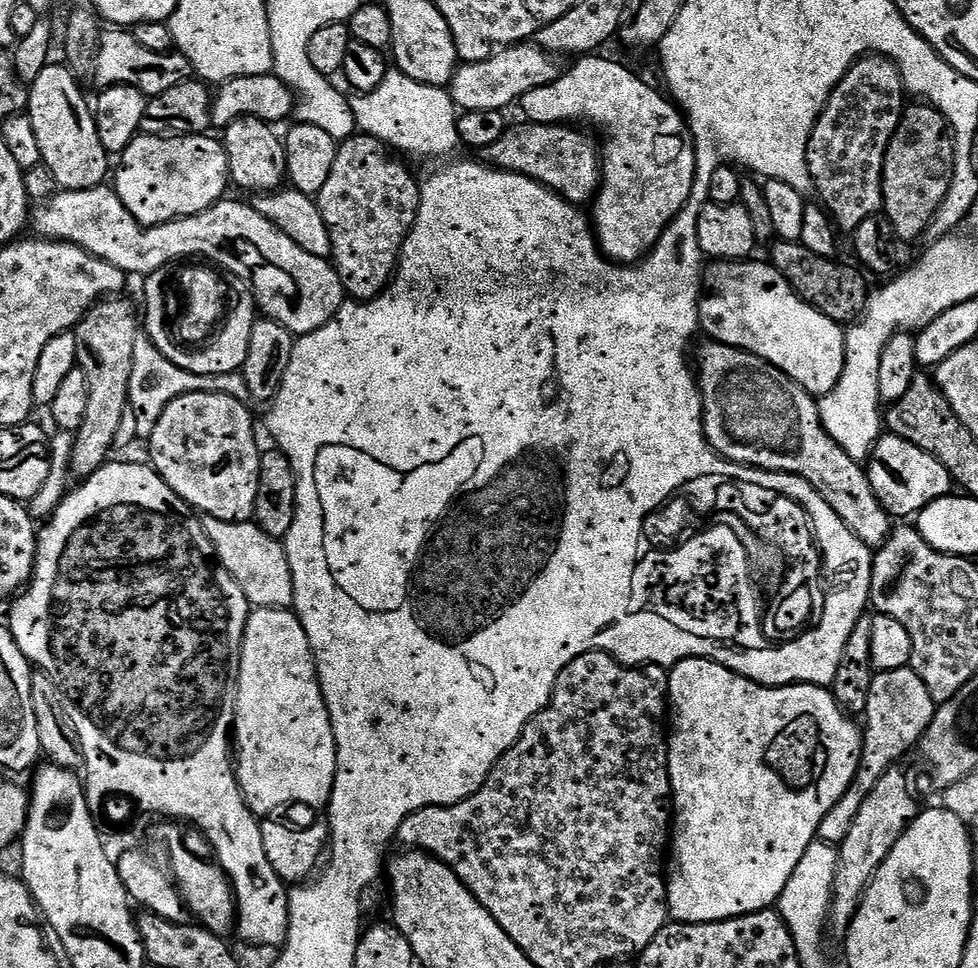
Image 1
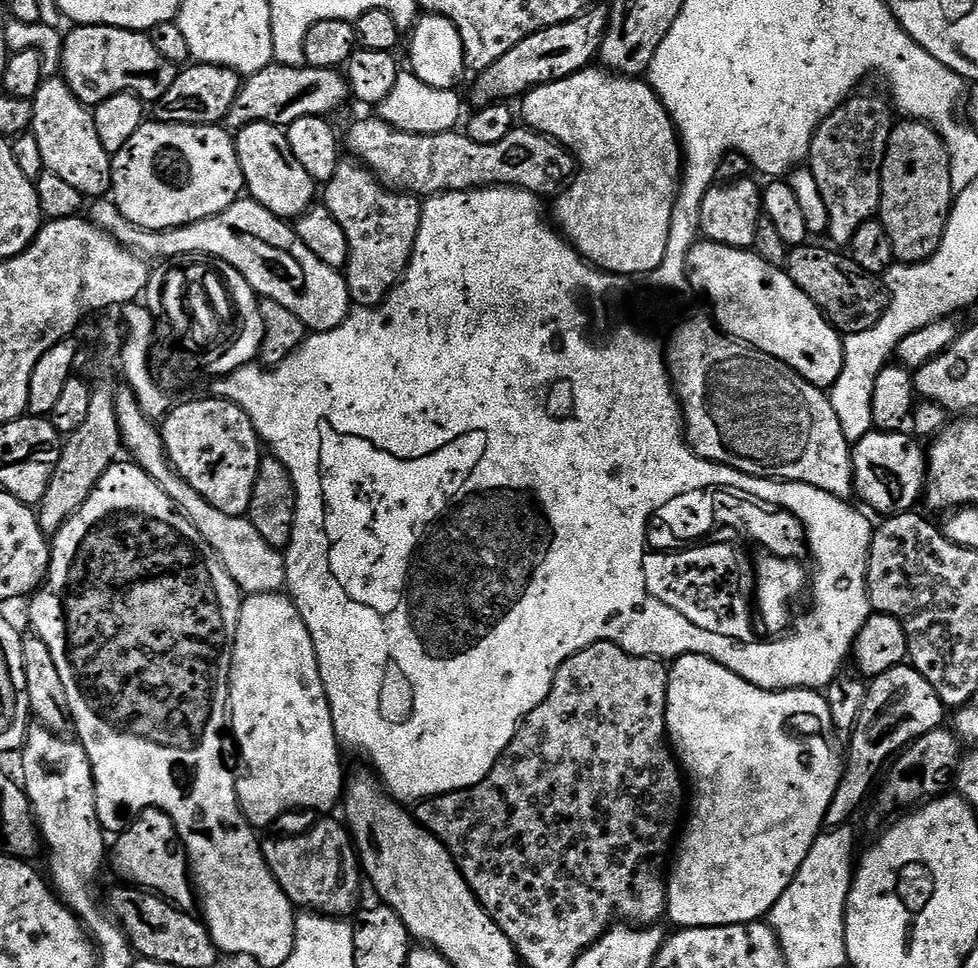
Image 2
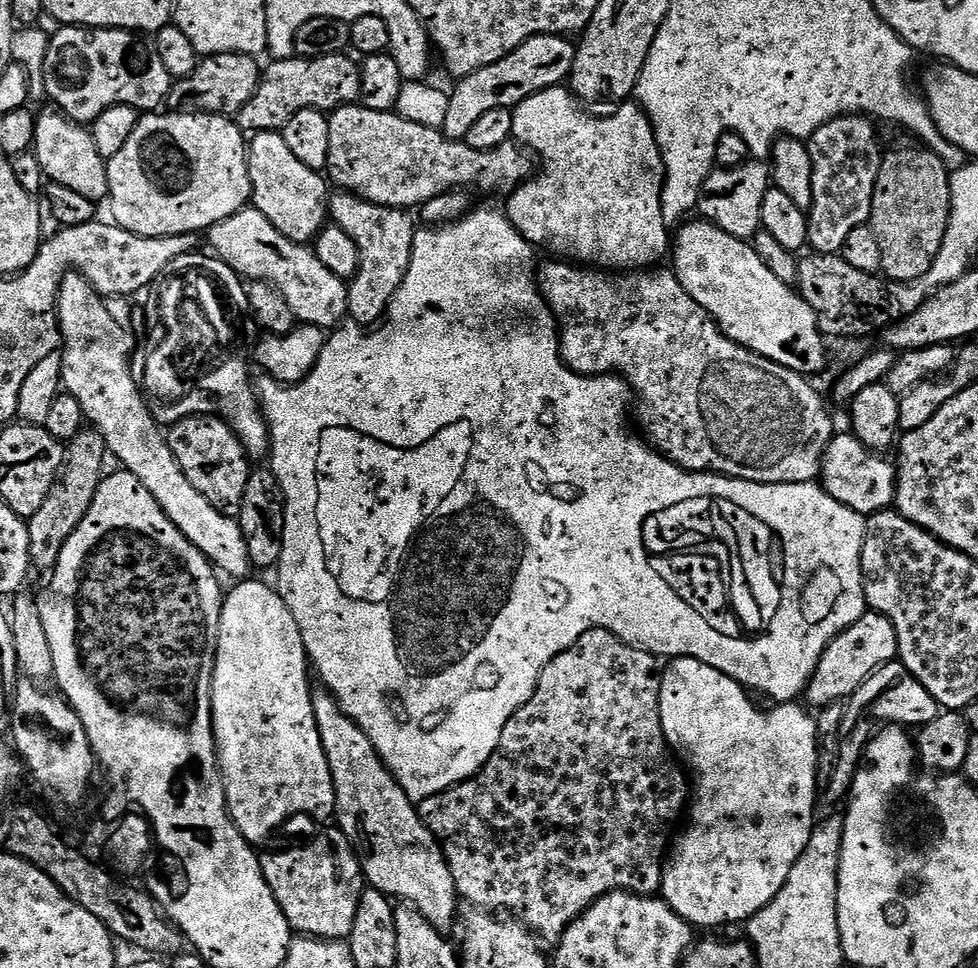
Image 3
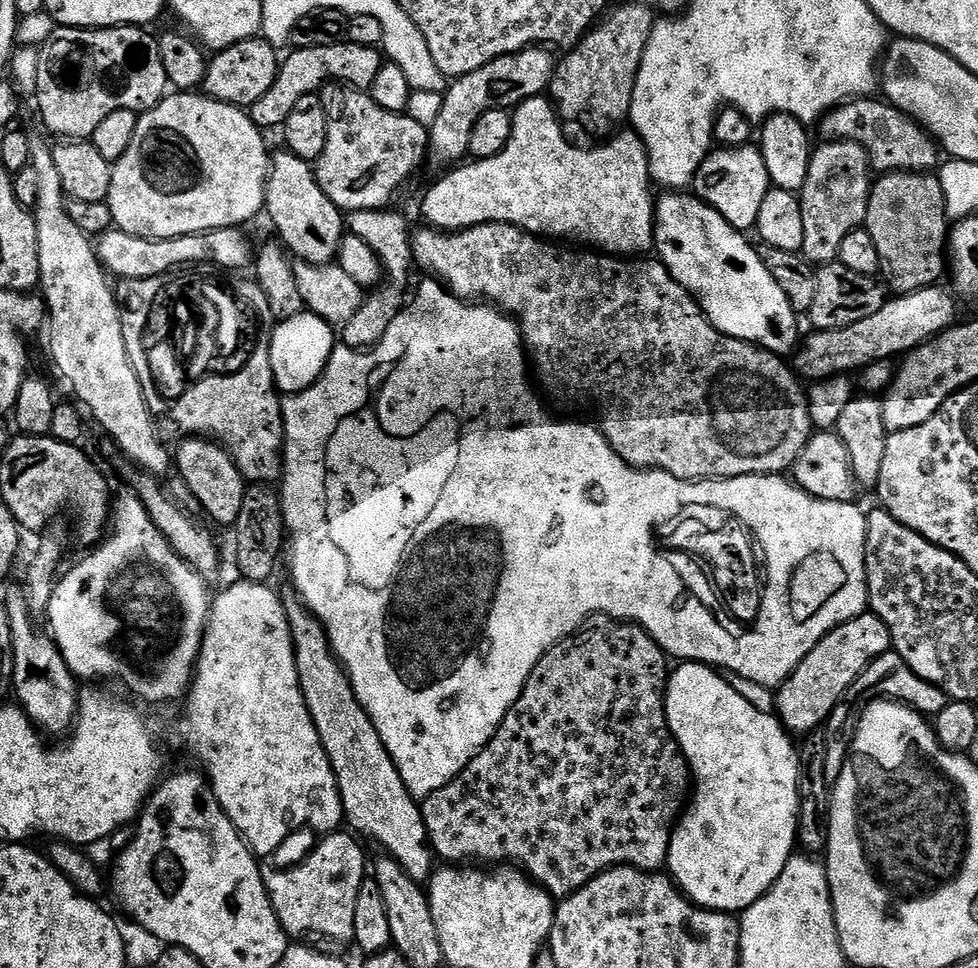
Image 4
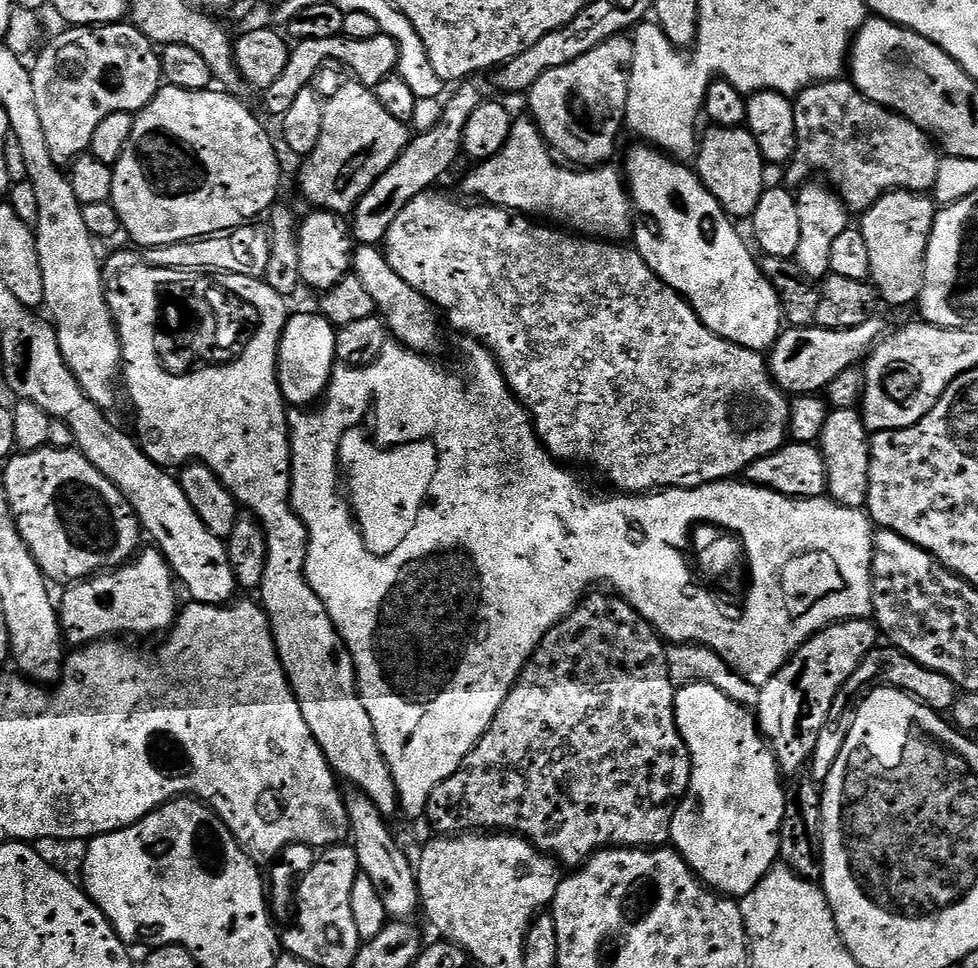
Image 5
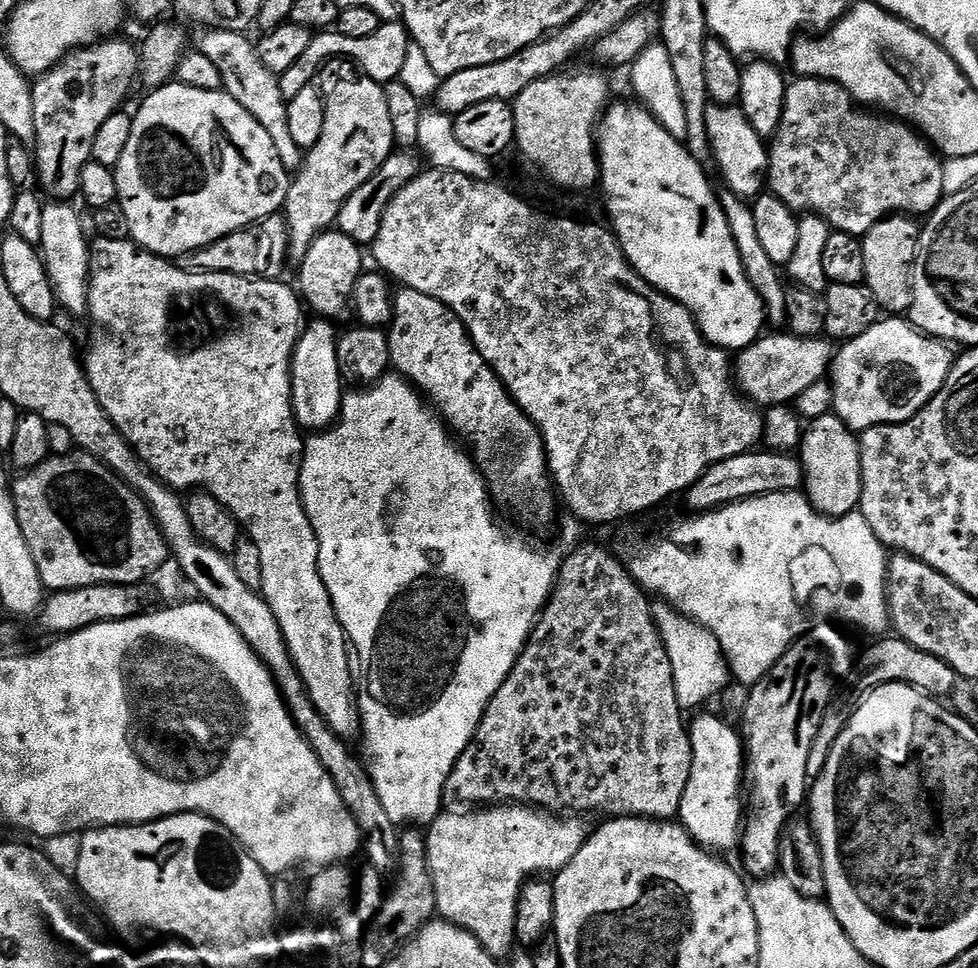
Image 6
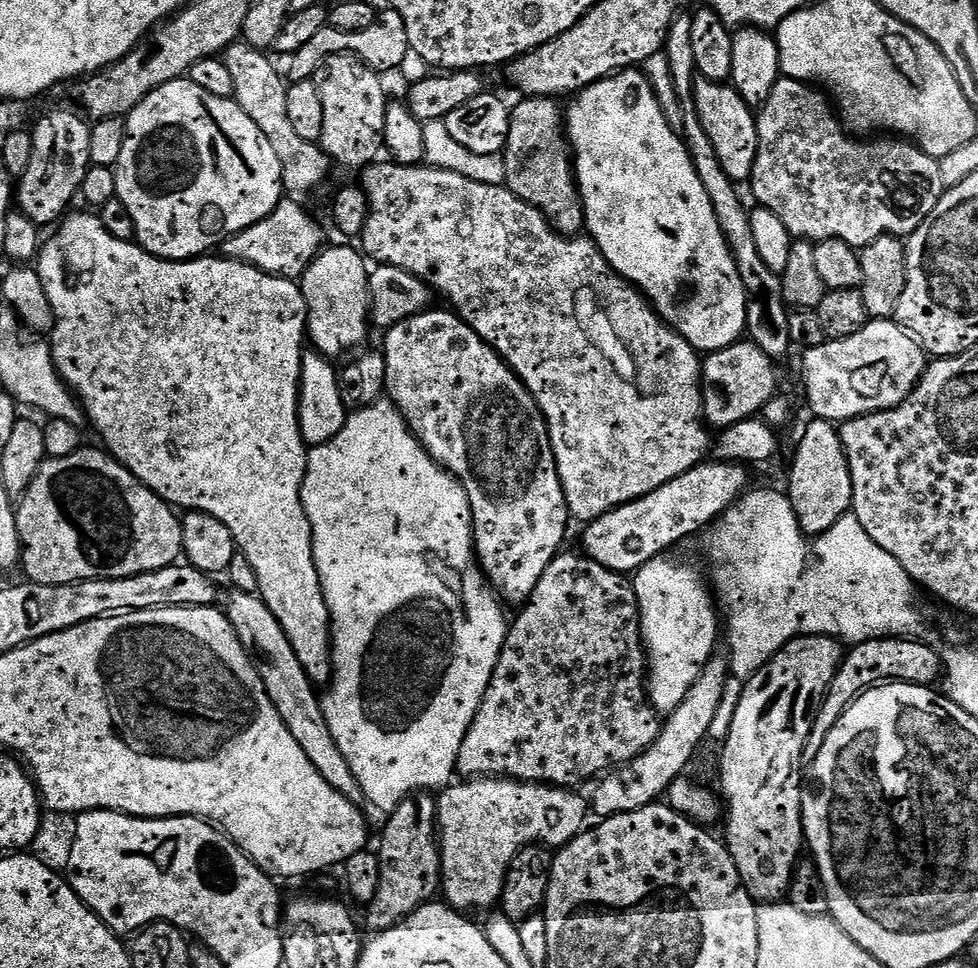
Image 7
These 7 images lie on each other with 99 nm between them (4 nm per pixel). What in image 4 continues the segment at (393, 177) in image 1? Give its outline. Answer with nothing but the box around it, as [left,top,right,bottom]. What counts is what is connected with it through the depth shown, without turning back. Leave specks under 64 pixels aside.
[342,210,414,350]

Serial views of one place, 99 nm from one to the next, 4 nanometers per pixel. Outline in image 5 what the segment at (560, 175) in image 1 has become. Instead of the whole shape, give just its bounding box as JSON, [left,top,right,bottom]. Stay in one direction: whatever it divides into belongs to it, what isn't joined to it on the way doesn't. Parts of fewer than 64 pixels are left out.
[300,83,410,214]

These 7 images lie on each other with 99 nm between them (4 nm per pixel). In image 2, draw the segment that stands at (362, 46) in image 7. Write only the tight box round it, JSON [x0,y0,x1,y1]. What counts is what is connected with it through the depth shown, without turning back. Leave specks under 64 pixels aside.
[222,62,349,134]

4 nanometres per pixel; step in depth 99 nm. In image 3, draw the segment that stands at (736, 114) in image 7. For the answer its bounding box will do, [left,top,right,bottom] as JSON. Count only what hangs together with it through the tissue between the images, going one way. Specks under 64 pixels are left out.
[698,162,770,241]

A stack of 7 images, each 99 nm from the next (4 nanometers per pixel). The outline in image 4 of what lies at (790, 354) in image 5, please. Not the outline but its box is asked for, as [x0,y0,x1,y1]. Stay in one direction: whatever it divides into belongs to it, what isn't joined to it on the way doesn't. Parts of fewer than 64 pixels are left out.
[794,287,958,382]

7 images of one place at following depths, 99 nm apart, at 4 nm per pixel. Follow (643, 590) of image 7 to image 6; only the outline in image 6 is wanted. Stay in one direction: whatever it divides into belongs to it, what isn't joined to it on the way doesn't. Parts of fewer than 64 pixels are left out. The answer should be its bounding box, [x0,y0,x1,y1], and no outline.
[652,602,730,709]

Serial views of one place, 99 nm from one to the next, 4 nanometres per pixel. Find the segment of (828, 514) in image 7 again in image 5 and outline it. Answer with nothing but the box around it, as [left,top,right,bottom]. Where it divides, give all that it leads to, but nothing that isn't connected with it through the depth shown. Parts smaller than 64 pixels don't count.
[818,408,872,509]

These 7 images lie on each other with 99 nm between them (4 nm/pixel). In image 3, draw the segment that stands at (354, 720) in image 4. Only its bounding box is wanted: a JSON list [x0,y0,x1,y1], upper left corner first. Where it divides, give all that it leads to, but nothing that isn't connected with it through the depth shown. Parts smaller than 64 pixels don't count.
[312,690,458,930]

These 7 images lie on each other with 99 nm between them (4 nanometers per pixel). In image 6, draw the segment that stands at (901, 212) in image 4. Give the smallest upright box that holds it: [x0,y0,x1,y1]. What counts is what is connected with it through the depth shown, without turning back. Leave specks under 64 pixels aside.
[862,214,921,314]

